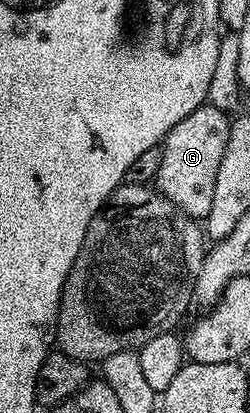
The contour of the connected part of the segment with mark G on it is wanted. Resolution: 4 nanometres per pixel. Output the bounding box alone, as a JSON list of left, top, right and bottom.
[153,105,232,221]

